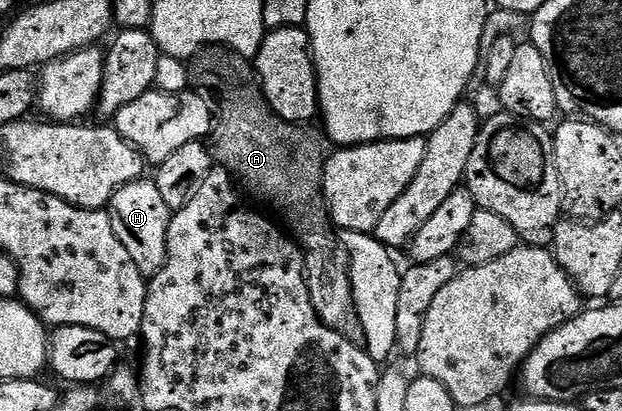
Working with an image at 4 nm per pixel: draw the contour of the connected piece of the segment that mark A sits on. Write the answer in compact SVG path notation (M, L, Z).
M200 48L189 61L189 78L191 88L205 97L217 117L209 137L212 161L283 215L282 223L303 250L307 285L317 318L333 334L341 334L353 346L365 349L365 330L353 302L347 249L339 243L323 193L324 141L319 141L310 127L285 122L277 115L265 98L252 61L231 48Z

